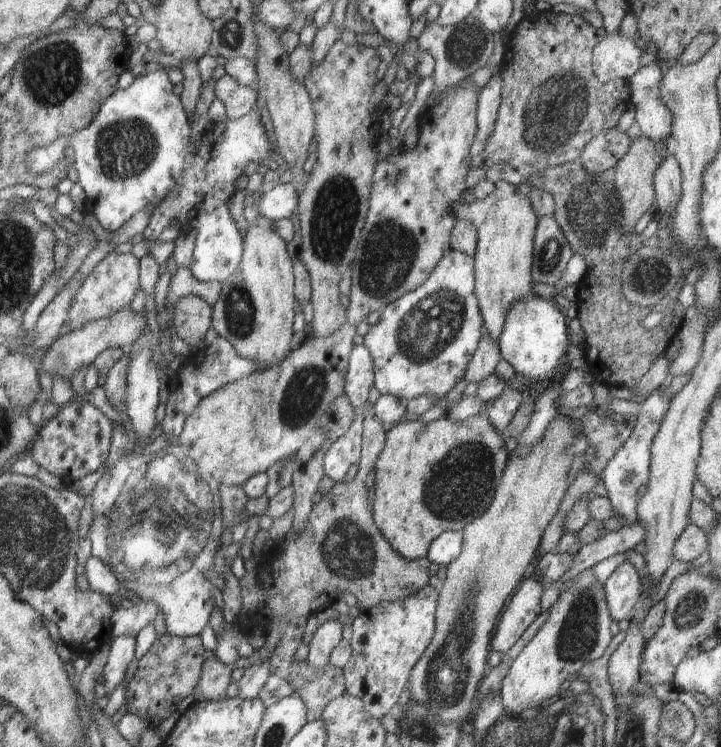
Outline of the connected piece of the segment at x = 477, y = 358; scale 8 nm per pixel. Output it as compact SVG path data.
M484 329L478 348L468 363L465 372L466 382L470 384L482 382L490 374L494 374L496 365L501 359L502 356L497 341L490 338L488 332Z

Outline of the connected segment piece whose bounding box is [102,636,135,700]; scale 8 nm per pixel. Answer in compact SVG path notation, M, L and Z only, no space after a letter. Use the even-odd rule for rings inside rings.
M114 636L110 642L111 649L107 663L102 670L104 676L104 687L108 700L114 690L120 685L125 677L128 667L134 659L135 637L134 636Z

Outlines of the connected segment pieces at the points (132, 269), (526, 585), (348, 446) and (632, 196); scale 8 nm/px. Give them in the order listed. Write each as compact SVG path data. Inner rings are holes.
M132 253L109 254L82 280L82 286L76 292L76 298L68 312L68 331L80 330L86 322L108 318L112 314L116 314L118 310L130 308L130 302L140 287L139 259Z
M529 575L520 581L514 594L509 598L500 616L500 622L491 638L493 650L508 652L524 630L538 618L542 612L540 598L544 587L539 580Z
M356 411L356 414L354 422L346 434L334 442L323 458L323 470L326 476L336 483L342 482L346 478L350 467L358 462L361 456L364 416L360 411Z
M642 134L631 141L630 148L618 162L613 182L616 186L618 201L622 204L622 218L620 218L622 234L635 232L634 226L640 217L645 212L653 211L656 196L653 186L654 174L669 152L666 142L652 142L650 138Z

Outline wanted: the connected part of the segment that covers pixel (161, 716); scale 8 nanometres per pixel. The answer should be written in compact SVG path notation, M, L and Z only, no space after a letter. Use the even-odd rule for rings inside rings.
M167 632L157 636L148 652L138 661L134 677L126 687L124 710L138 716L148 727L158 728L163 720L178 711L184 698L193 694L202 672L205 651L201 636L180 638Z

